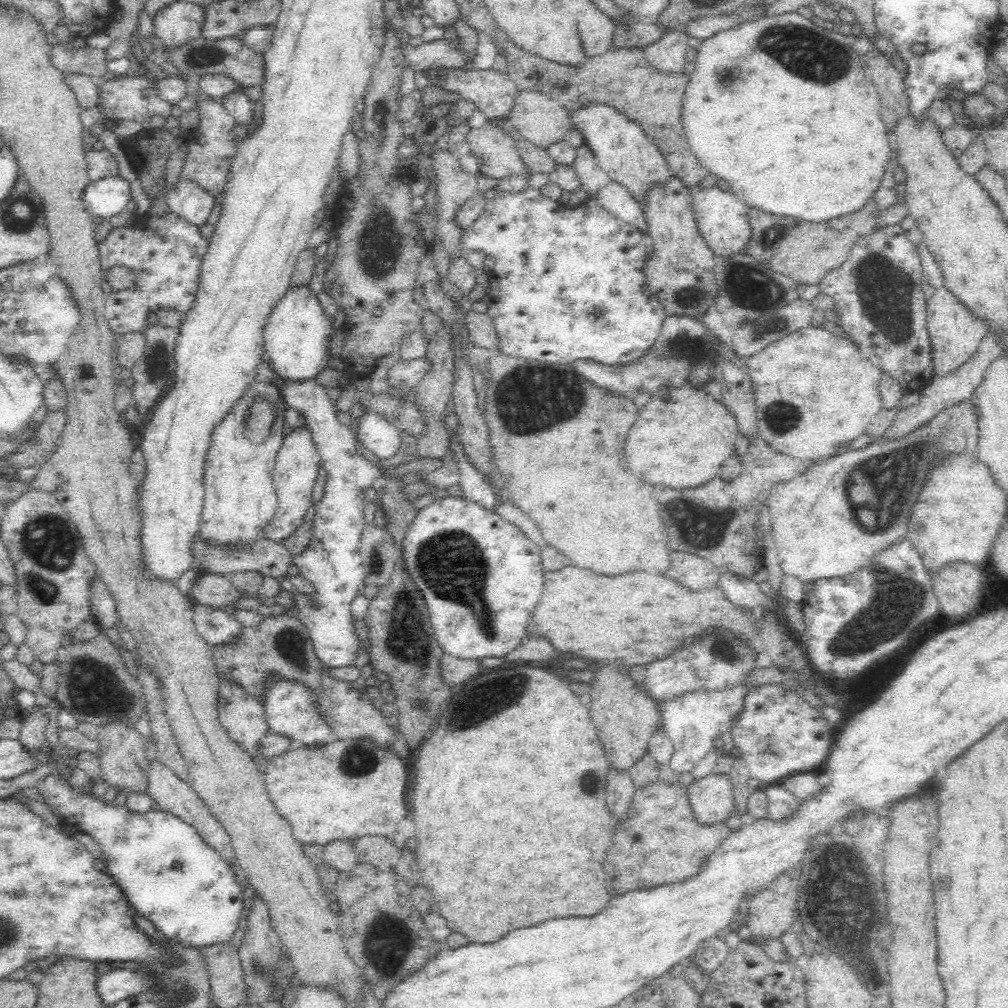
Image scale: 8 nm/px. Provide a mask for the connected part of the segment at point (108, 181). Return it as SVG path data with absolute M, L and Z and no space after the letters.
M108 175L97 181L91 181L83 194L87 212L110 219L126 211L133 200L130 182L124 176Z

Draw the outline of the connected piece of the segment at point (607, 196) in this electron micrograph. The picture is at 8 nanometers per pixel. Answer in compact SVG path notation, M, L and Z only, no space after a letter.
M614 180L603 186L596 198L606 211L618 216L627 224L633 224L637 218L643 216L641 202L629 192L626 186Z

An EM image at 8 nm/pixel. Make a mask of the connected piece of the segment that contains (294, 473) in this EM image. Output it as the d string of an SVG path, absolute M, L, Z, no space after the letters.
M307 427L294 429L284 439L284 444L278 451L273 472L273 483L277 495L277 505L274 514L261 528L260 536L281 543L289 539L304 522L308 508L312 506L312 492L321 462L318 449L312 441L312 434Z

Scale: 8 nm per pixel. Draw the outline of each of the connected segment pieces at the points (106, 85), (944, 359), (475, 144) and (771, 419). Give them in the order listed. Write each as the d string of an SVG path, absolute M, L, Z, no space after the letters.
M148 74L138 77L110 77L107 76L101 81L101 91L98 104L102 105L105 116L114 121L139 120L142 123L144 118L150 114L160 114L168 117L171 114L173 104L160 98L155 91L155 80Z
M940 286L934 290L934 294L928 298L928 326L934 336L934 348L936 348L936 360L934 360L935 375L945 375L957 369L970 358L972 352L976 352L976 346L986 336L992 321L986 316L978 316L970 306L964 304L947 286Z
M498 120L470 128L464 136L468 152L478 160L475 178L494 178L498 181L516 173L528 173L514 148L514 137L505 132Z
M808 324L773 341L770 346L767 344L762 352L745 360L756 407L757 434L762 434L772 446L792 456L812 458L832 452L838 444L864 434L868 422L880 411L876 386L882 377L881 370L864 360L862 352L854 344L830 330L830 326Z

